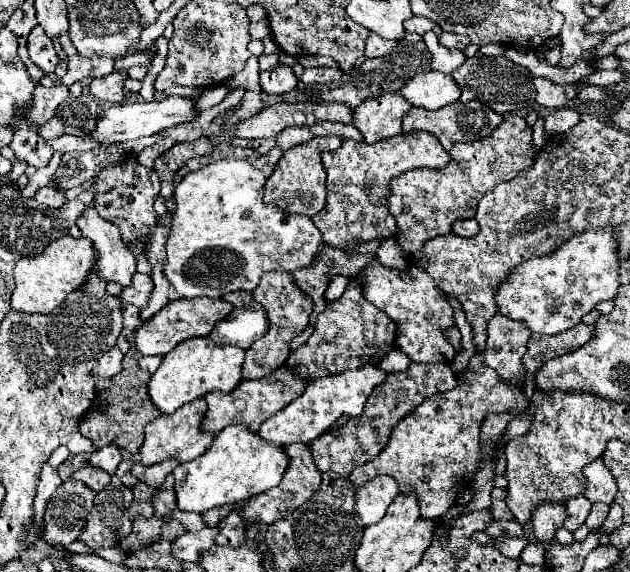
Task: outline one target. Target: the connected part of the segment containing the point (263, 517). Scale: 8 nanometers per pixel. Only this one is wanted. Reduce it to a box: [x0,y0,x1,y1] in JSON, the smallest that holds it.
[239,445,321,527]

